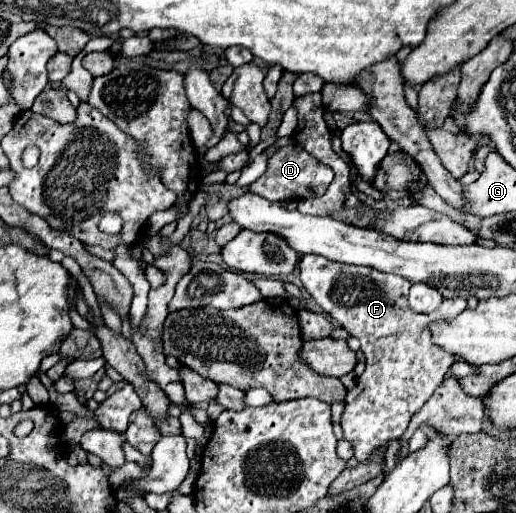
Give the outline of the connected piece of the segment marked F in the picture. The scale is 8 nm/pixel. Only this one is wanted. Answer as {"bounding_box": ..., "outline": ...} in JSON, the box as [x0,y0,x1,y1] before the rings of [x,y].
{"bounding_box":[299,255,467,461],"outline":[[[303,255],[299,269],[301,269],[303,287],[309,291],[309,295],[321,305],[321,309],[327,315],[331,315],[331,319],[335,319],[343,329],[347,329],[353,337],[361,341],[361,351],[367,357],[365,373],[357,379],[355,389],[347,393],[347,405],[341,417],[343,435],[351,443],[355,451],[355,459],[367,461],[367,457],[375,447],[383,445],[389,439],[399,439],[403,435],[411,417],[425,405],[427,397],[431,397],[433,391],[441,385],[447,369],[455,363],[457,359],[455,355],[447,353],[445,349],[439,349],[439,345],[431,341],[429,325],[433,321],[449,321],[451,317],[457,317],[461,311],[467,309],[467,301],[463,297],[443,299],[443,305],[437,311],[423,315],[409,309],[407,293],[411,283],[407,283],[399,275],[381,273],[377,269],[361,267],[361,265],[343,265],[319,255]]]}

